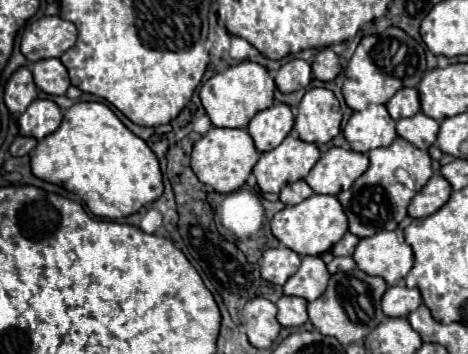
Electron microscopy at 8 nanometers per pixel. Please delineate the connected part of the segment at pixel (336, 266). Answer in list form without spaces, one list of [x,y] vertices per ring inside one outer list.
[[[339,256],[339,258],[333,258],[329,264],[327,264],[329,272],[335,274],[335,272],[341,272],[341,270],[353,270],[355,268],[355,260],[351,256]]]

